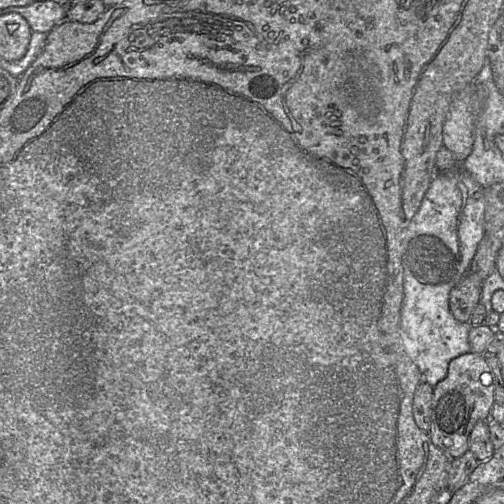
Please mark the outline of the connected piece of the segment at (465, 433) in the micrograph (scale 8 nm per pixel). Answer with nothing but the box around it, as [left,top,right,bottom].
[429,351,494,459]

